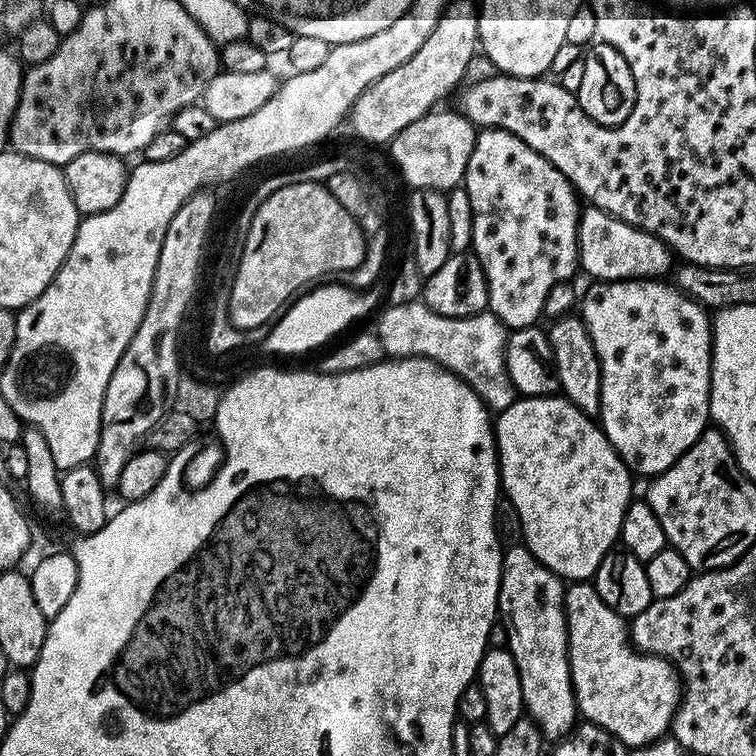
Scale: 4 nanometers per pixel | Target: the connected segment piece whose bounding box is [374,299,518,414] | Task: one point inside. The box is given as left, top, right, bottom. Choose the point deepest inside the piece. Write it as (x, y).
(473, 347)

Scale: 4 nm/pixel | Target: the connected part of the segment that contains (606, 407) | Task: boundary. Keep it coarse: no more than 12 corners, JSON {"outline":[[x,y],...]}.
{"outline":[[589,283],[598,423],[633,473],[709,427],[712,321],[671,283]]}

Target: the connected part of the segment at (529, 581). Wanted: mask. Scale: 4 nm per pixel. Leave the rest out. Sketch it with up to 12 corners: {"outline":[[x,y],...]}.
{"outline":[[528,548],[500,561],[498,616],[527,719],[576,727],[565,581]]}

